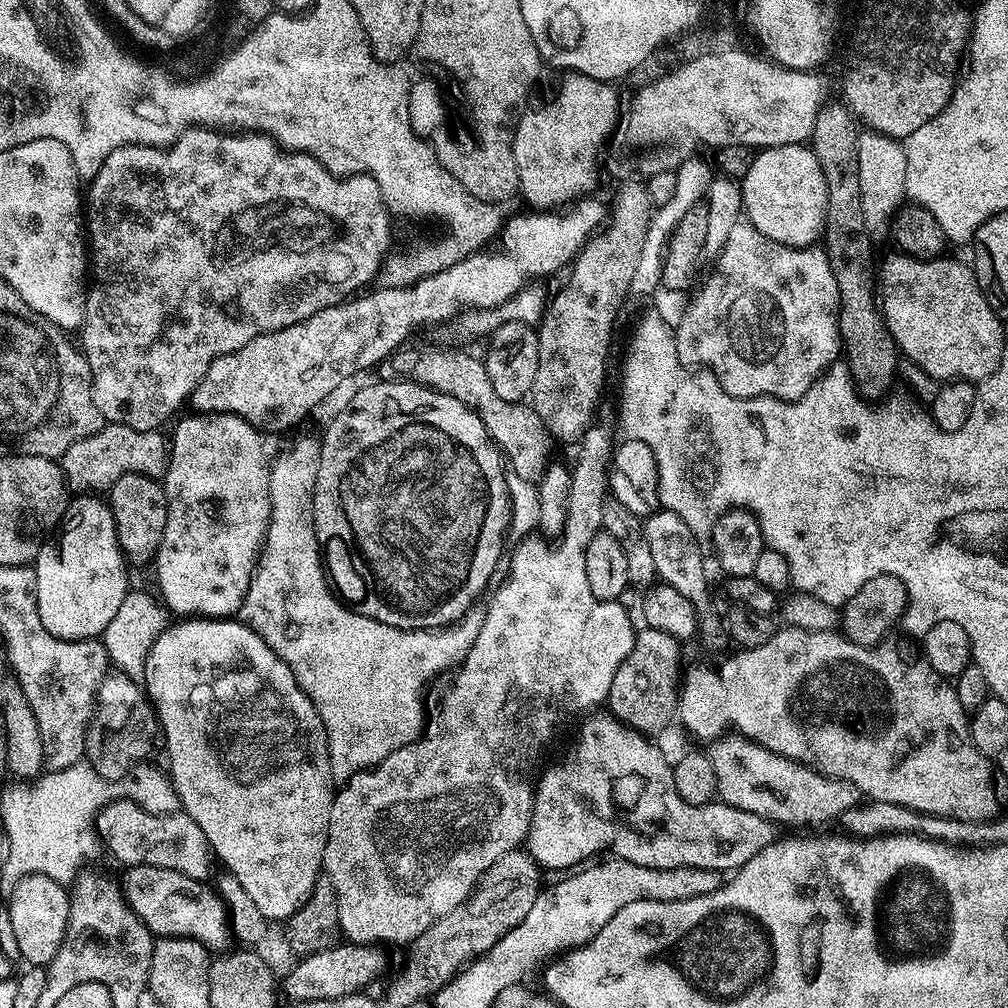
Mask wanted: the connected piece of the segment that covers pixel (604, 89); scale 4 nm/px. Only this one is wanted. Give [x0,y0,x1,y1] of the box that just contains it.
[512,74,622,210]

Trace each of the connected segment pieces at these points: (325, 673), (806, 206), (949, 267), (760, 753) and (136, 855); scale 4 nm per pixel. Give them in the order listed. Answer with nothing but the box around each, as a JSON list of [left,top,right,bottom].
[[238,436,488,782],[739,144,826,248],[878,250,1006,382],[710,734,862,826],[95,798,214,881]]

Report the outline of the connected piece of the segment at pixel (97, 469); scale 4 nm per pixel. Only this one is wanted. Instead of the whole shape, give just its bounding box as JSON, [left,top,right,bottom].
[58,423,169,494]

